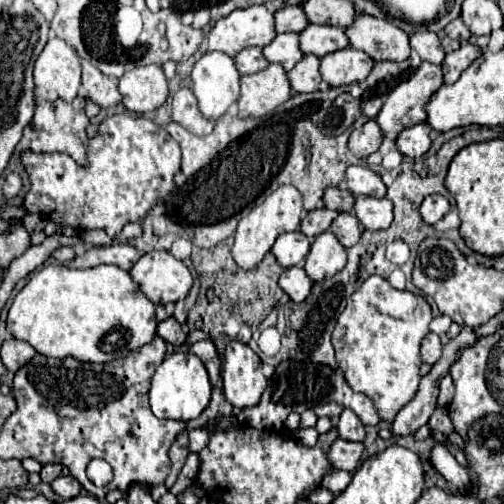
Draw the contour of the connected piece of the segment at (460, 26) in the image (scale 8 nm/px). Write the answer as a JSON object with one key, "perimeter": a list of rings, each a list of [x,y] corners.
{"perimeter":[[[460,18],[452,20],[452,22],[444,28],[444,34],[450,36],[450,38],[454,38],[454,40],[460,40],[460,42],[464,42],[464,40],[470,38],[470,30],[466,28],[466,24],[464,24]]]}

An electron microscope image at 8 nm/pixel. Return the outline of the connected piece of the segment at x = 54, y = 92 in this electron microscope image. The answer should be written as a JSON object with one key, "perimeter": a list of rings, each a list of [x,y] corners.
{"perimeter":[[[58,34],[49,35],[42,54],[34,64],[38,100],[62,98],[72,102],[80,90],[80,58]]]}

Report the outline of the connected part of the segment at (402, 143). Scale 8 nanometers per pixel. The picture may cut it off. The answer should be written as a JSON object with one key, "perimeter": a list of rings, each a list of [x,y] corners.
{"perimeter":[[[426,122],[404,128],[396,138],[396,150],[402,156],[410,156],[410,158],[418,158],[418,156],[426,154],[430,144],[432,144],[430,132],[432,130],[430,130],[430,126]]]}

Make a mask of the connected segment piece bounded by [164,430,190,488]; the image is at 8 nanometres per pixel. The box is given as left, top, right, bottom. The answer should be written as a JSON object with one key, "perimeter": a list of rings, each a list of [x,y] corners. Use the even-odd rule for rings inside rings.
{"perimeter":[[[184,430],[184,432],[176,438],[174,446],[170,448],[172,470],[170,470],[170,474],[168,474],[166,482],[164,482],[164,486],[166,486],[166,488],[172,488],[172,484],[176,482],[176,478],[178,478],[178,474],[180,474],[180,470],[182,470],[182,466],[184,466],[186,458],[188,458],[188,454],[190,454],[190,450],[188,450],[188,430]]]}

